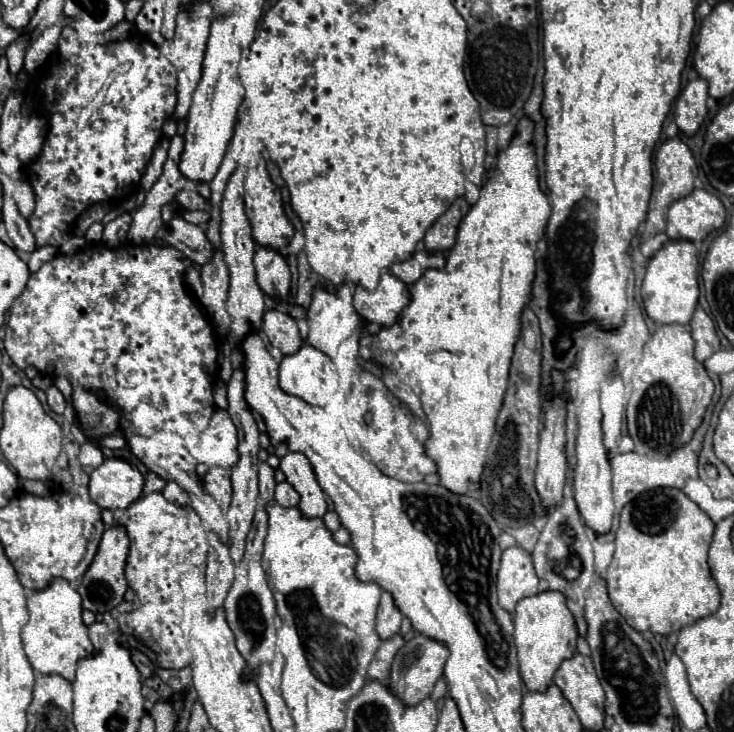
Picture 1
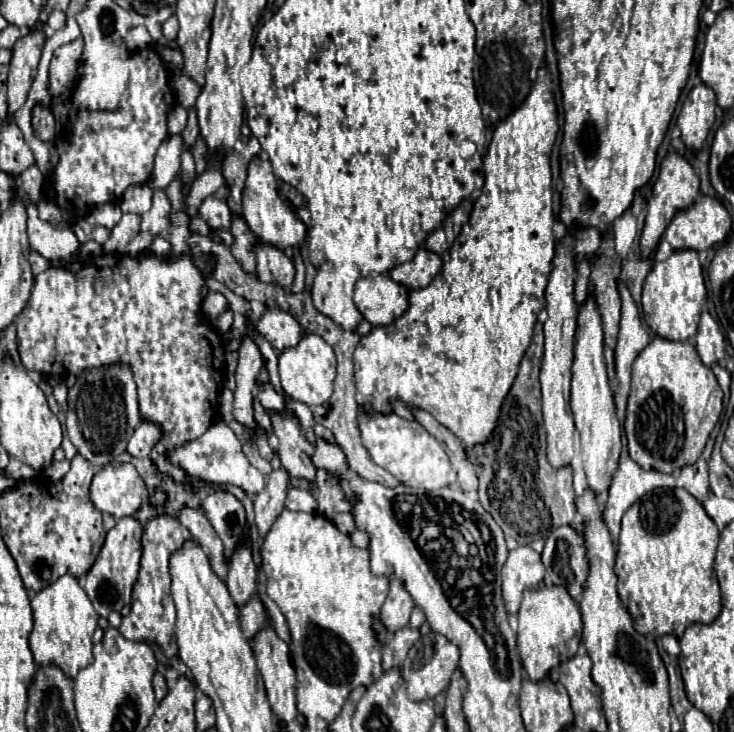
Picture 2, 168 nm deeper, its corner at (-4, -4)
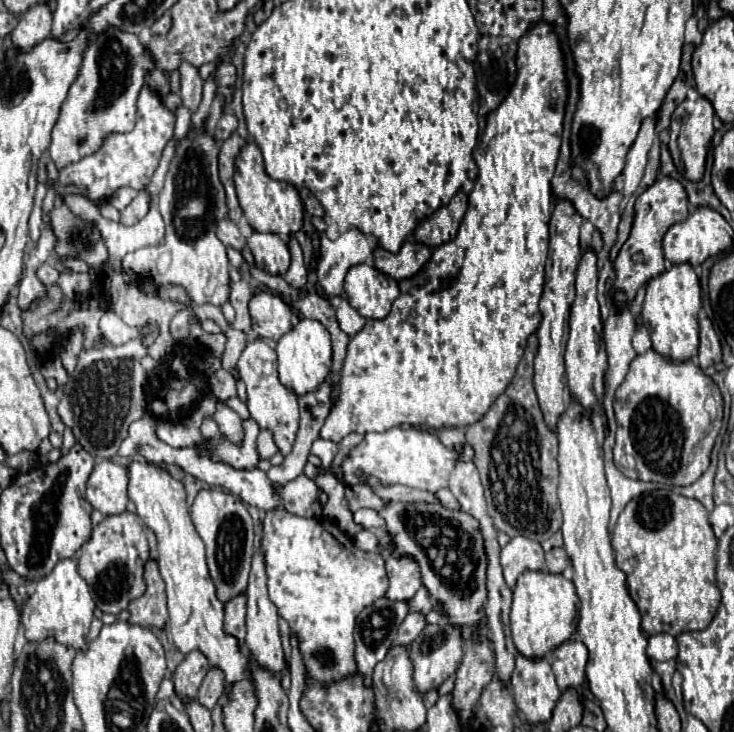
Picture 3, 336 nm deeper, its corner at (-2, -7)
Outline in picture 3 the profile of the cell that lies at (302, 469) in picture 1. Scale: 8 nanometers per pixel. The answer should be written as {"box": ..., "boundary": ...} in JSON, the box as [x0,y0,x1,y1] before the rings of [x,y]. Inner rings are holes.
{"box":[238,339,300,457],"boundary":[[[264,339],[248,341],[246,349],[242,351],[242,355],[238,359],[238,371],[240,371],[242,381],[246,383],[246,391],[248,391],[248,403],[246,405],[250,409],[252,419],[262,429],[272,431],[278,451],[286,457],[290,453],[290,449],[294,447],[294,437],[298,433],[298,423],[300,423],[300,417],[298,417],[298,397],[294,393],[290,393],[278,381],[274,349],[270,349]]]}

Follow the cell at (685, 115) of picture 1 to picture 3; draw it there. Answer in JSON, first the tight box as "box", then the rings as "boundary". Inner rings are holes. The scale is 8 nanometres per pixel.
{"box":[670,97,714,181],"boundary":[[[698,97],[696,101],[682,101],[676,111],[672,113],[672,125],[670,125],[670,153],[674,157],[676,163],[682,163],[678,167],[682,167],[684,177],[690,181],[700,181],[702,173],[704,173],[704,165],[706,165],[706,153],[708,153],[708,145],[712,141],[714,135],[714,107],[706,97]]]}

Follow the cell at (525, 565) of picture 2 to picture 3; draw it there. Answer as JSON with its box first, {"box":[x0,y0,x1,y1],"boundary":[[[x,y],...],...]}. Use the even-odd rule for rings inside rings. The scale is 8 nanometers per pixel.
{"box":[500,537,544,589],"boundary":[[[514,537],[500,551],[500,565],[504,571],[506,585],[512,589],[524,571],[544,569],[544,551],[538,541],[526,537]]]}

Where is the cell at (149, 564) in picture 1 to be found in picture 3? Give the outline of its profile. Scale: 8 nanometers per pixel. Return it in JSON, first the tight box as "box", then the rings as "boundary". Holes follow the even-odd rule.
{"box":[130,559,168,629],"boundary":[[[148,559],[144,567],[144,581],[146,581],[146,593],[140,599],[130,601],[130,623],[142,625],[144,629],[164,629],[168,621],[166,611],[166,591],[164,581],[158,573],[158,563],[154,559]]]}

